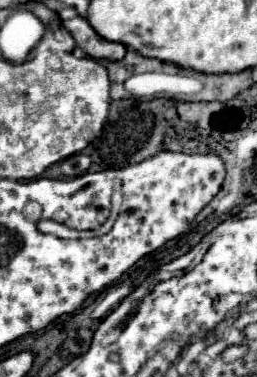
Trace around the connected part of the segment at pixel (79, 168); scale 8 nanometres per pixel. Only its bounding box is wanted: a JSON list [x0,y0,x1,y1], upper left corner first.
[60,153,90,177]

